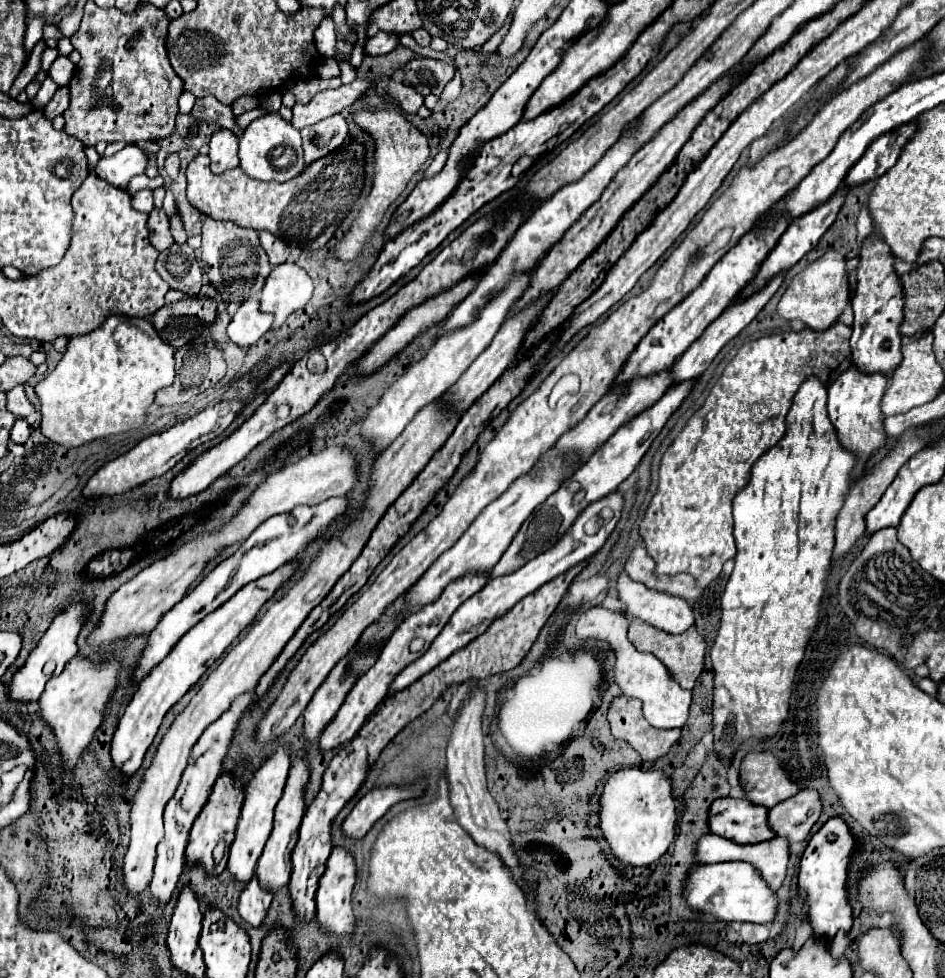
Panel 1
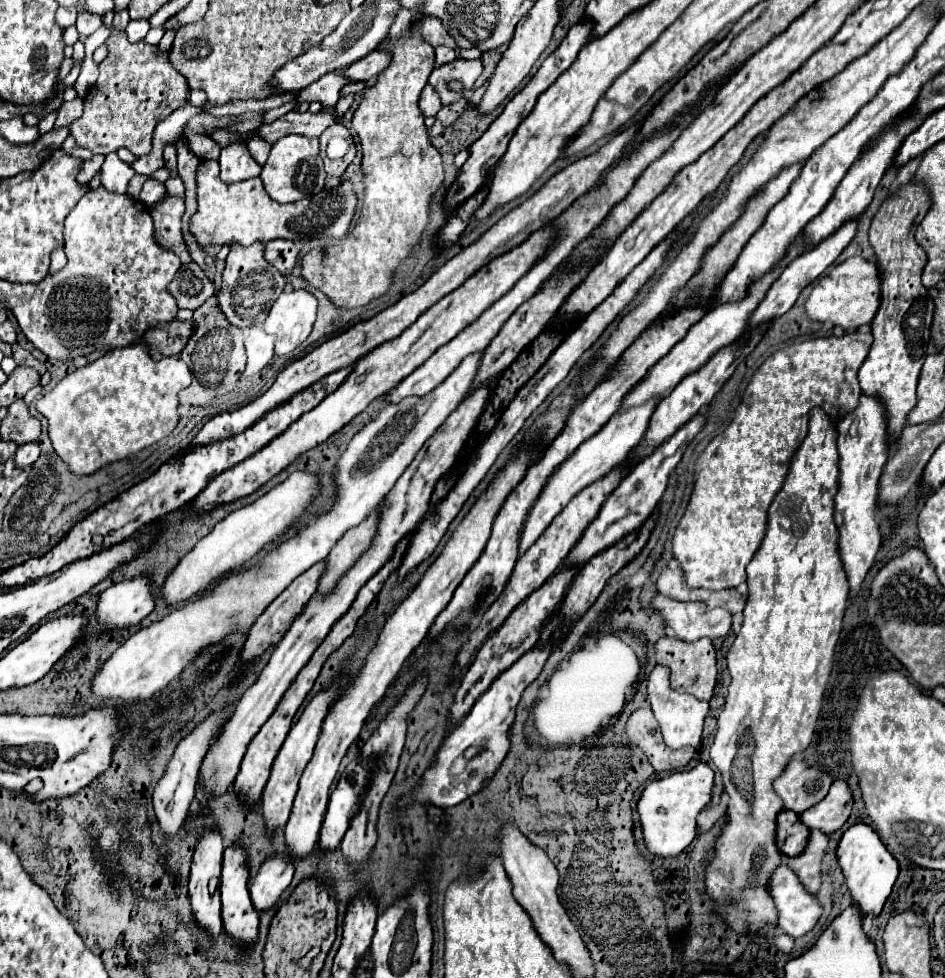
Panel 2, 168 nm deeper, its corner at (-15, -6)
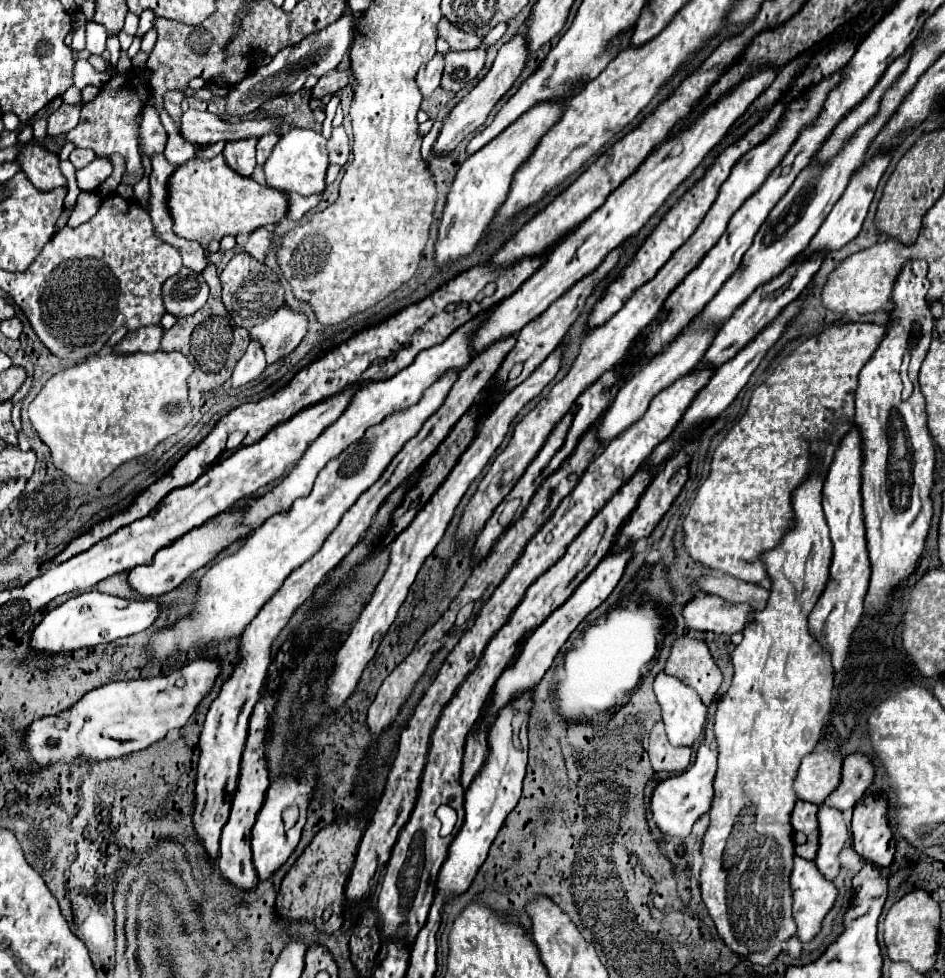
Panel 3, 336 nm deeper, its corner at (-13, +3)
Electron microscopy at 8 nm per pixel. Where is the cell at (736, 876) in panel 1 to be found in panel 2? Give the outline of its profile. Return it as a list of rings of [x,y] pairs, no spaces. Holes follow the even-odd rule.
[[[784,865],[772,871],[768,879],[768,893],[772,895],[778,911],[776,927],[794,939],[808,933],[822,915],[822,907],[814,895],[810,895],[798,877]]]

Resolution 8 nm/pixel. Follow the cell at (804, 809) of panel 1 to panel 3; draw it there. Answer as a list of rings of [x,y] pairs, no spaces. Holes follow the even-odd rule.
[[[854,752],[846,756],[844,770],[842,770],[842,782],[840,786],[826,798],[824,804],[834,806],[838,810],[850,810],[854,804],[866,794],[874,780],[874,764],[868,754]]]

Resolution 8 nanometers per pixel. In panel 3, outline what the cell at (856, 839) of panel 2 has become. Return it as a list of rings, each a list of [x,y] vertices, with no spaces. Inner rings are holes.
[[[868,794],[854,806],[852,836],[854,850],[868,862],[886,868],[894,856],[894,840],[890,824],[886,822],[886,798],[882,794]]]

